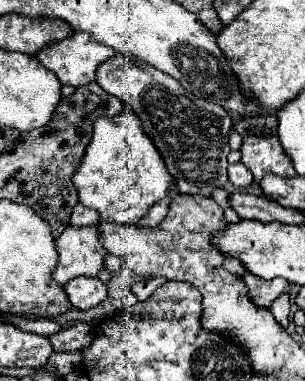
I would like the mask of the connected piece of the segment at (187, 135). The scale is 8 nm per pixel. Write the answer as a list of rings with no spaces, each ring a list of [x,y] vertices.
[[[121,52],[97,68],[97,84],[107,94],[131,106],[141,118],[145,134],[161,152],[181,194],[211,196],[213,190],[227,184],[227,156],[231,152],[229,130],[233,122],[225,108],[193,96],[171,76],[145,66],[141,60],[123,56]]]

